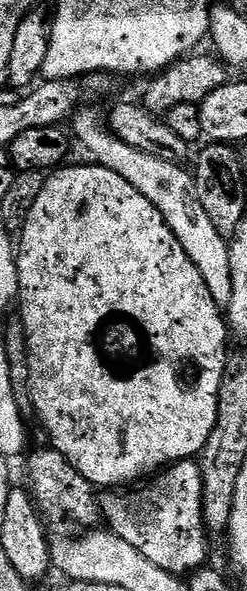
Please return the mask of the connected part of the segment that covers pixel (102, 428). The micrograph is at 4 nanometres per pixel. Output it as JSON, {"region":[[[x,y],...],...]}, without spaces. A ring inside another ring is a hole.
{"region":[[[89,165],[90,167],[68,166],[59,166],[53,173],[45,176],[46,186],[40,191],[40,195],[35,201],[34,210],[30,212],[25,223],[20,228],[22,240],[17,240],[16,243],[16,258],[18,261],[17,302],[20,304],[20,307],[22,303],[20,318],[22,320],[22,328],[26,331],[26,353],[30,357],[30,400],[34,402],[33,414],[35,416],[38,415],[39,421],[46,426],[46,431],[50,434],[51,441],[54,442],[51,443],[53,450],[63,455],[88,482],[94,484],[95,488],[118,489],[123,485],[130,485],[135,481],[145,480],[147,477],[153,476],[155,473],[169,467],[171,463],[190,461],[202,454],[203,449],[205,449],[205,443],[212,433],[213,426],[216,425],[218,394],[221,391],[222,378],[225,377],[228,366],[228,360],[226,360],[228,323],[224,318],[223,308],[214,300],[208,285],[204,283],[204,277],[200,275],[200,269],[196,269],[196,265],[190,260],[188,253],[184,253],[180,241],[174,236],[172,229],[164,221],[160,209],[156,209],[156,205],[152,205],[152,201],[148,201],[148,197],[144,197],[144,193],[140,193],[140,189],[132,189],[132,185],[128,185],[128,181],[124,181],[124,177],[120,177],[120,173],[112,173],[112,169],[104,169],[97,165]]]}

